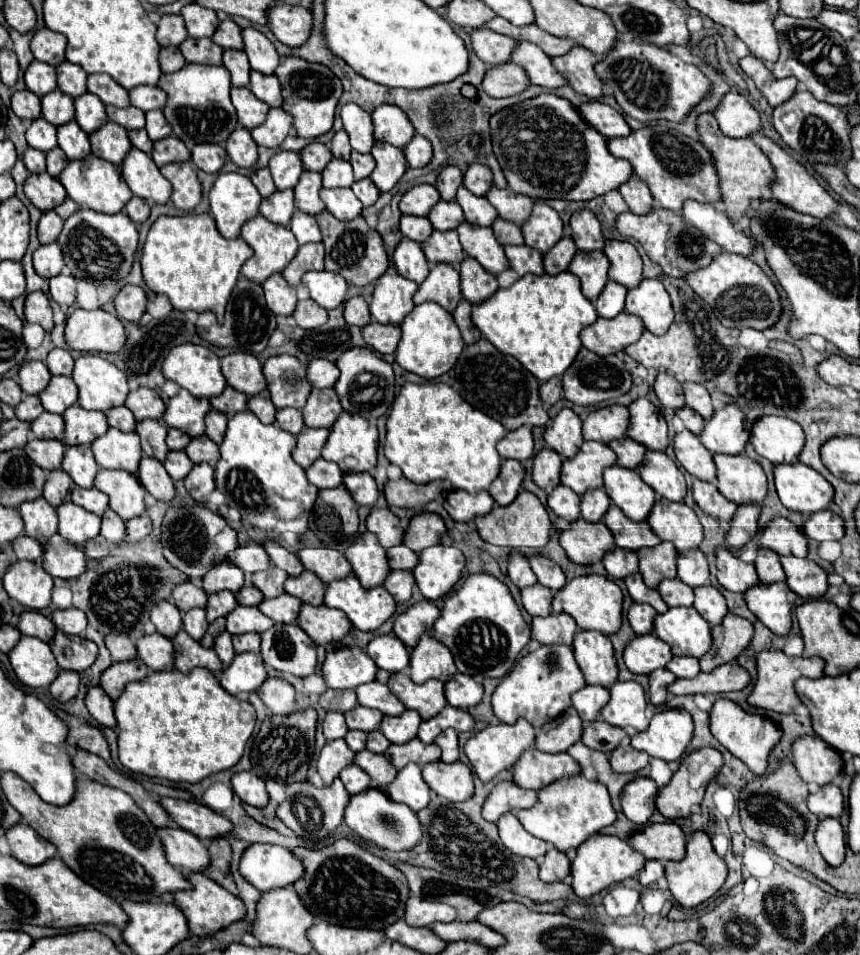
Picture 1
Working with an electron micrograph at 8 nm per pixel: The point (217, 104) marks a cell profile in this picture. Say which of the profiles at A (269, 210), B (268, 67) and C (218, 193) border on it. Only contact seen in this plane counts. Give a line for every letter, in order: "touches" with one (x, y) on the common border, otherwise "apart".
A: apart
B: apart
C: apart

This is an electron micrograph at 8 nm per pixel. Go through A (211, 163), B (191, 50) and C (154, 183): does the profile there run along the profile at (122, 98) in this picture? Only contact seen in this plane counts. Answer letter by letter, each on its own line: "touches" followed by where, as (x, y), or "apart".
A: apart
B: apart
C: apart

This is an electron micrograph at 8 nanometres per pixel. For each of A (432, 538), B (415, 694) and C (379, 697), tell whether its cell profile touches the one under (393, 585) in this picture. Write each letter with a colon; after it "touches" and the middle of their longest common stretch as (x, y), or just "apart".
A: apart
B: apart
C: apart

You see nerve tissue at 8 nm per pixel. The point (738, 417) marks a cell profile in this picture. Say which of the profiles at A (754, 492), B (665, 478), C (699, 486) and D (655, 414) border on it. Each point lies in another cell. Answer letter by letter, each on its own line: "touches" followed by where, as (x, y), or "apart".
A: touches (729, 454)
B: apart
C: apart
D: apart

